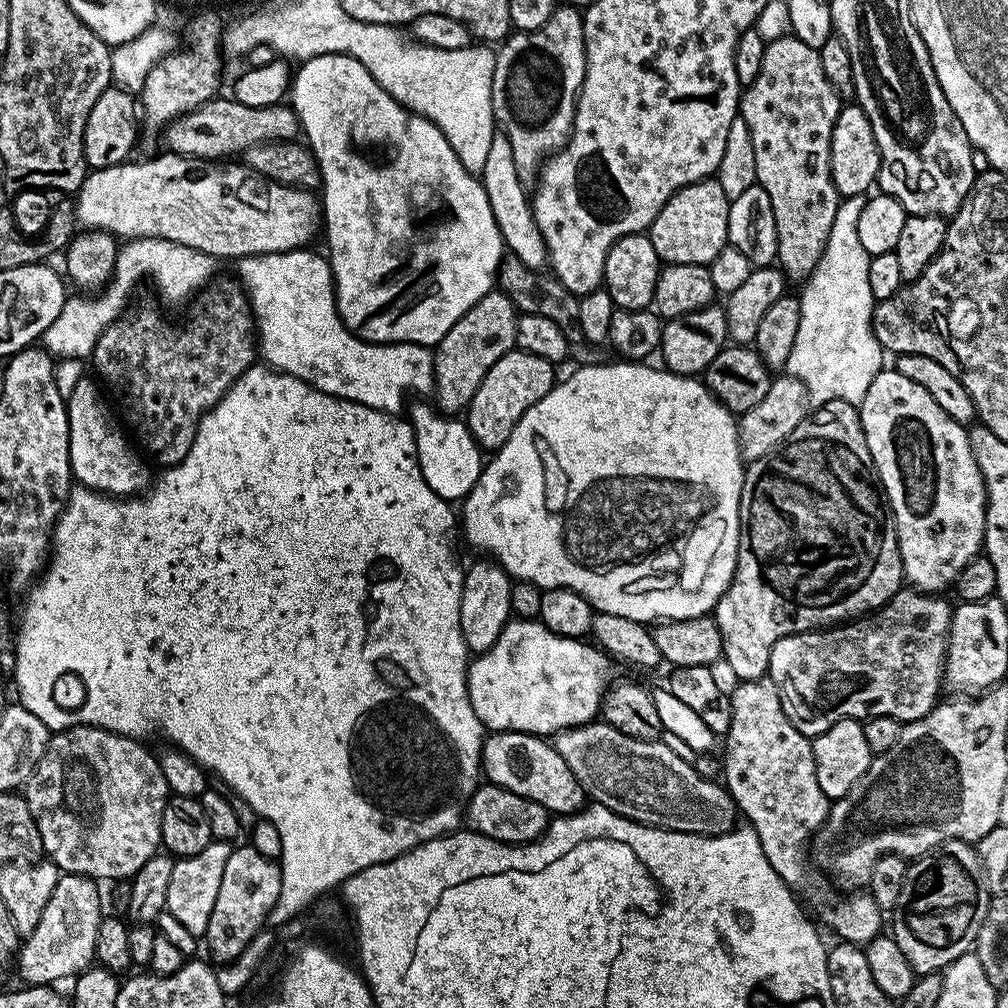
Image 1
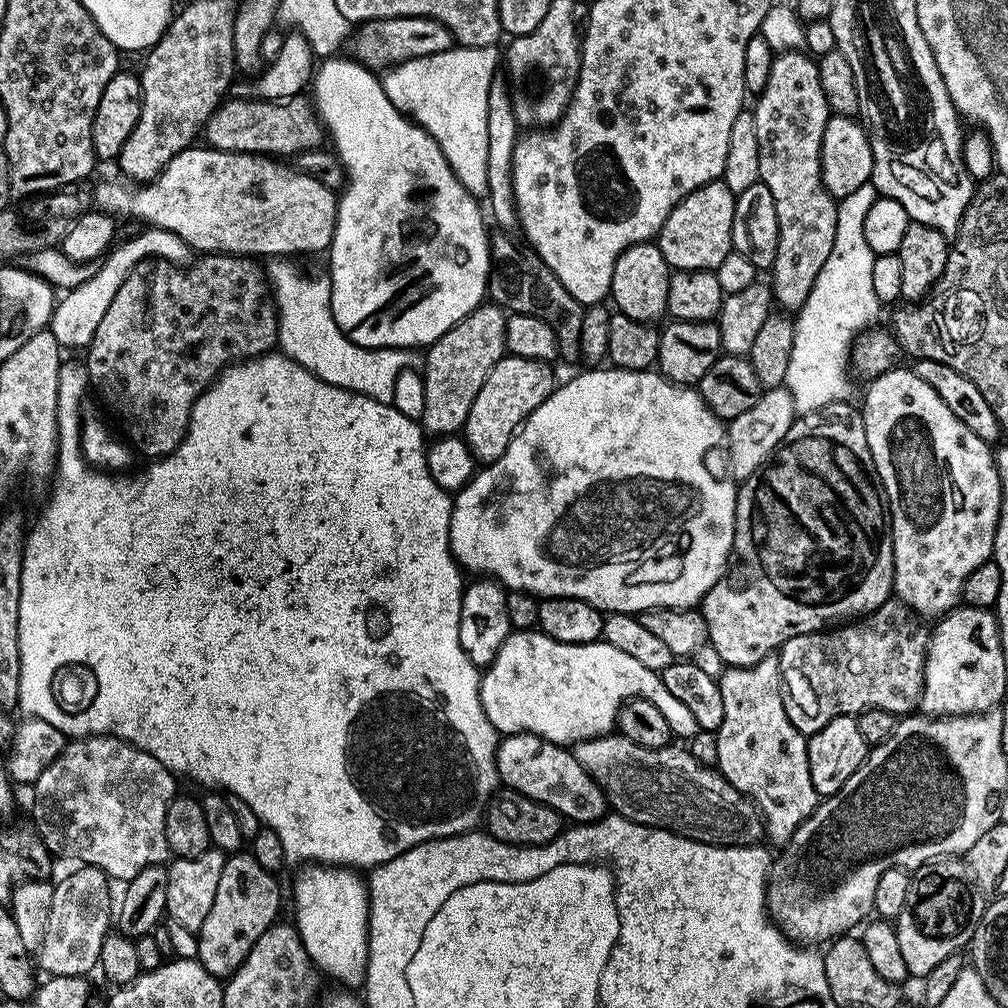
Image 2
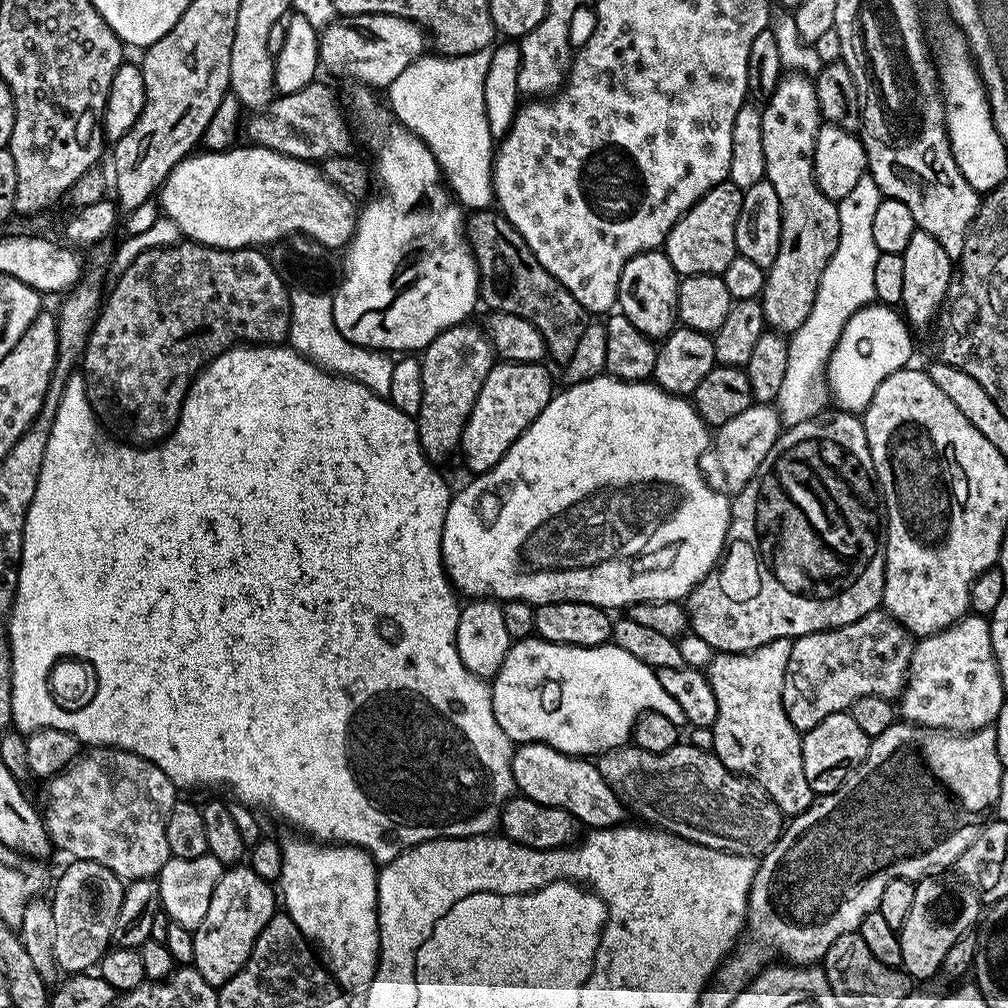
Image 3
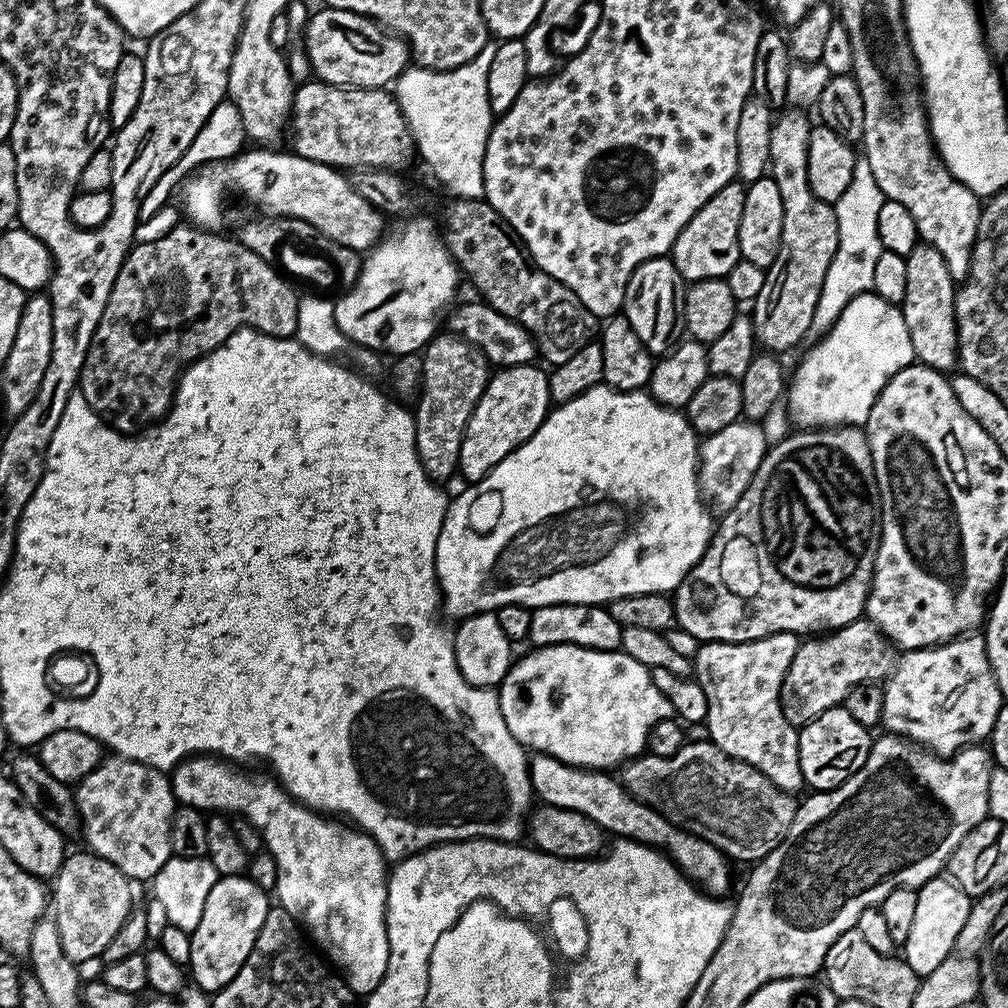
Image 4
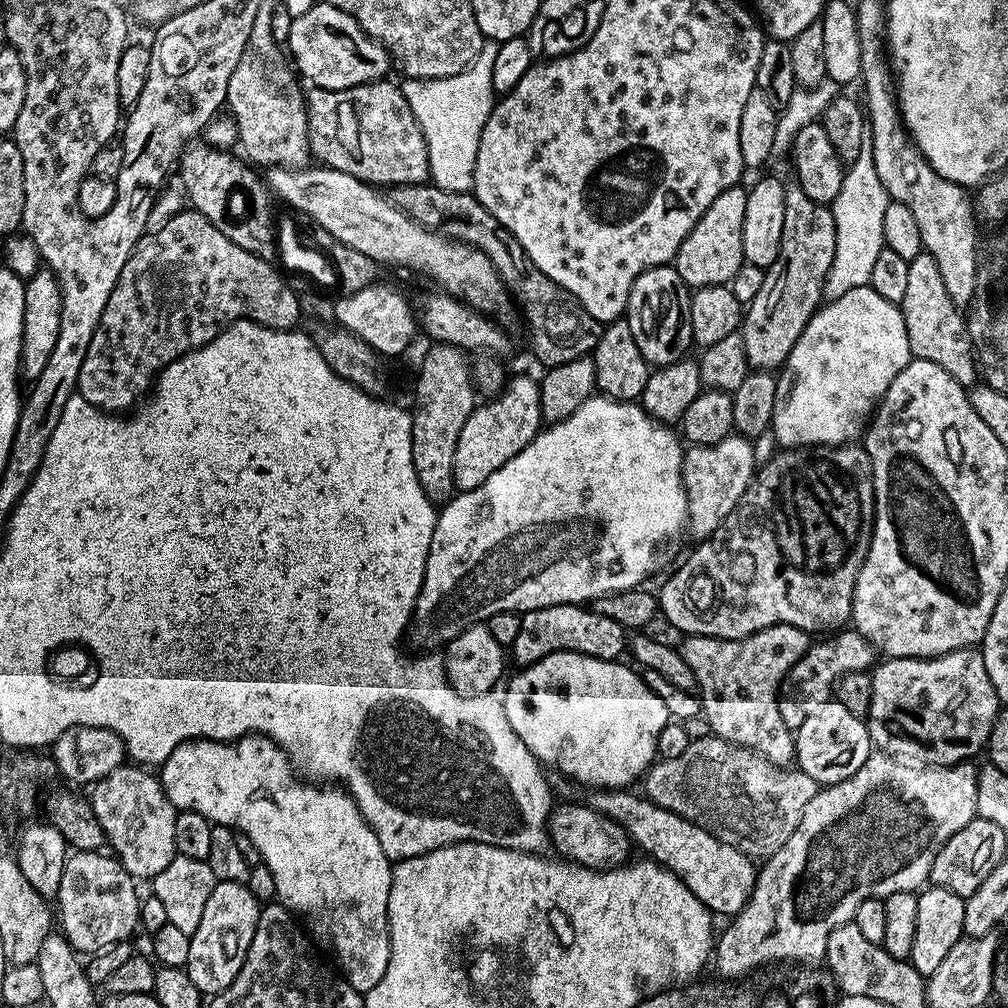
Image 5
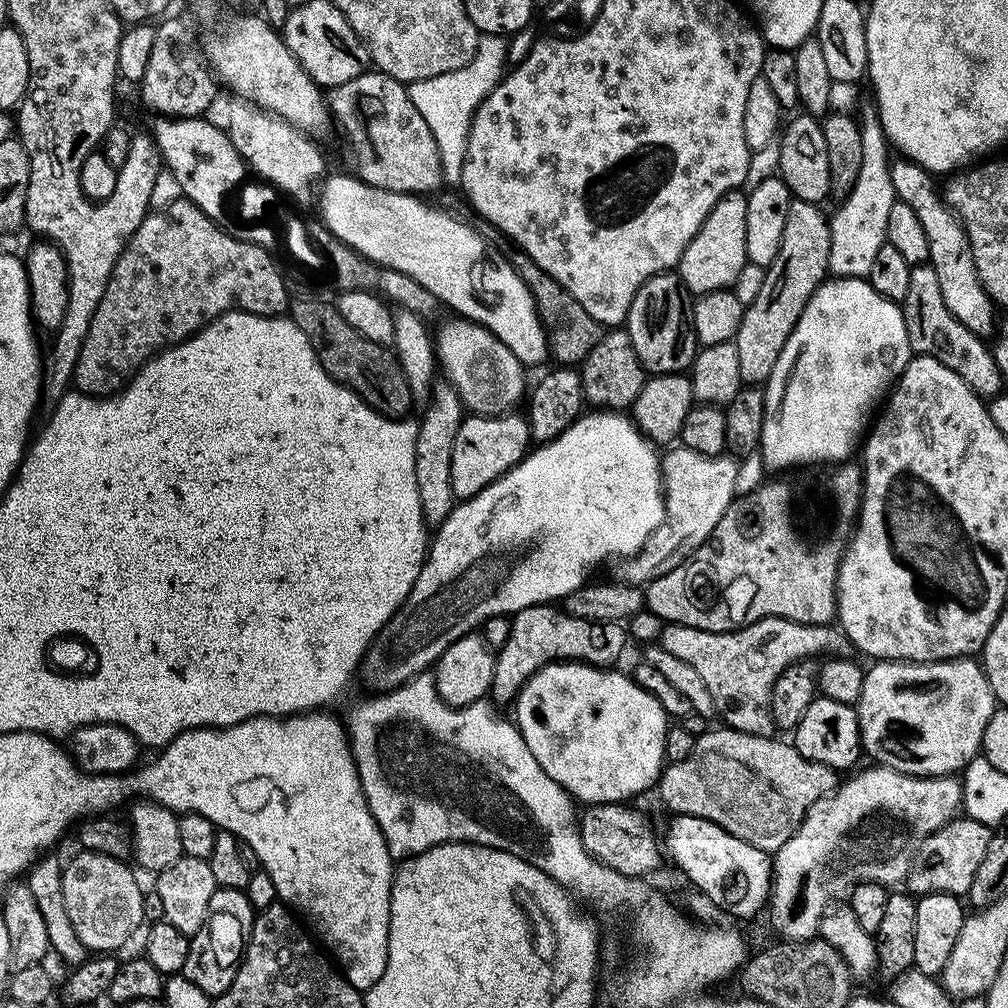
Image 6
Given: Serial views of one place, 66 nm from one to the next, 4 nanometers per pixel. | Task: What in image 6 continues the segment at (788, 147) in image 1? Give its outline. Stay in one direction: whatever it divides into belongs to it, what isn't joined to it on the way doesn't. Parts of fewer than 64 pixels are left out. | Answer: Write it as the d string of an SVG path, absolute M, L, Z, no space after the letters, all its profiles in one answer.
M793 198L786 210L786 226L782 230L782 246L778 246L778 258L774 258L772 265L765 271L758 298L746 305L742 326L738 326L734 341L738 350L738 374L745 385L760 386L767 381L770 370L774 370L774 362L778 362L778 354L782 354L782 346L786 346L786 338L790 338L802 310L806 310L806 302L810 302L816 287L823 284L829 275L831 226L829 217L826 214L824 217L822 209L820 204Z

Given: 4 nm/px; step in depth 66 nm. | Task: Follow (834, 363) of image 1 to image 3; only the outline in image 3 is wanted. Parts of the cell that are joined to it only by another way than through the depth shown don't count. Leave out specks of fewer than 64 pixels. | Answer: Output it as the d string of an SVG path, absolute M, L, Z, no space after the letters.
M867 172L850 193L846 194L846 198L837 203L838 249L822 272L818 294L815 295L809 317L788 339L785 377L782 378L781 389L778 390L778 398L774 402L784 428L793 428L804 421L815 419L829 405L829 356L849 318L858 309L875 301L874 269L881 252L875 245L873 226L875 211L883 199L883 192L874 182L871 173Z

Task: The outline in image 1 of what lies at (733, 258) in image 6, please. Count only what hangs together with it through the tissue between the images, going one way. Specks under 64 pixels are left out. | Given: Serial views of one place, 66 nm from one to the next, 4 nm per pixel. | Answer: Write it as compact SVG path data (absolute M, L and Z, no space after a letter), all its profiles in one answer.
M714 178L699 180L685 188L679 190L672 195L666 202L666 206L662 206L662 210L658 210L658 218L654 218L654 222L647 230L646 235L650 238L650 242L654 246L654 250L658 254L658 258L665 265L669 264L702 264L709 265L714 262L714 258L718 258L718 254L722 254L722 250L729 247L728 243L728 195L726 190L722 190L722 186Z

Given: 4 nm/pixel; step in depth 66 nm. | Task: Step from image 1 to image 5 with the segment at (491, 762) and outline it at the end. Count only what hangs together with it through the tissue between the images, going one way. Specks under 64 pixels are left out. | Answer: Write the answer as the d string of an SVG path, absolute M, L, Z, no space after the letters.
M592 790L586 797L588 807L598 810L606 818L618 822L645 857L667 868L683 882L717 917L731 918L741 912L756 885L758 871L753 857L742 850L714 838L702 826L658 806L643 794L635 796L632 790Z

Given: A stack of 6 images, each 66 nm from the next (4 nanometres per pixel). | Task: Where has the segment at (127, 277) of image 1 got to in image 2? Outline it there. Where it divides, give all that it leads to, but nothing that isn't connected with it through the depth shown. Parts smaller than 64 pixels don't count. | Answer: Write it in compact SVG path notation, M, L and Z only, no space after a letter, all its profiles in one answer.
M151 226L145 227L136 237L117 243L103 257L101 269L92 278L60 296L62 297L60 309L53 314L52 324L50 324L50 330L56 341L65 349L87 349L94 338L94 330L98 330L98 322L102 322L106 310L110 310L110 302L114 302L114 294L118 294L122 282L126 282L130 270L134 270L138 262L149 258L163 258L177 266L184 266L189 263L190 249L188 243L178 234Z

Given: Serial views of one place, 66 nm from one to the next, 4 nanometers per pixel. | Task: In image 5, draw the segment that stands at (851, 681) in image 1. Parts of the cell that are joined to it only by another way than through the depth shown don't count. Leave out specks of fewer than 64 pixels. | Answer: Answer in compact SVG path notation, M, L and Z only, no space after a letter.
M840 630L827 638L811 645L798 662L786 675L780 684L780 697L778 698L778 714L782 714L782 722L793 730L802 726L818 706L822 706L827 700L833 699L836 684L846 674L851 672L866 672L873 667L874 649L872 644L862 634L855 630Z

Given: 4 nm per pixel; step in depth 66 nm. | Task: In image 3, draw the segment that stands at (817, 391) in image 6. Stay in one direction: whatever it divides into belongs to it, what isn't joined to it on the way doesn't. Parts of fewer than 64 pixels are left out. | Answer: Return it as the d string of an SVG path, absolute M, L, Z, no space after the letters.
M873 302L854 313L841 332L827 367L828 390L833 401L843 411L863 413L874 398L874 390L890 374L909 367L912 356L912 336L909 325L895 307Z

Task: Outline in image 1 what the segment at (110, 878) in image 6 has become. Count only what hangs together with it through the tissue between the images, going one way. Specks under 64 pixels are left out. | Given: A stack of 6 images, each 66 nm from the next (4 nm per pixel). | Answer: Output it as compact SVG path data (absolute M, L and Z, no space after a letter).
M61 875L38 926L21 943L18 949L20 976L28 986L52 986L55 980L75 978L93 963L96 951L94 938L98 938L98 926L102 919L100 892L97 881L91 876Z

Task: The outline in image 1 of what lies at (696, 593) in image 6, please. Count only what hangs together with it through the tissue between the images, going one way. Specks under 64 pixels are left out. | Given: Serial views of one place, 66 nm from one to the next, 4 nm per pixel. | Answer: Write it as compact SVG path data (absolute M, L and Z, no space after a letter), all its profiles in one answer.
M834 400L817 407L812 413L773 452L768 452L762 458L751 461L744 473L740 499L738 562L730 586L724 591L714 609L716 625L722 634L724 647L722 659L730 662L730 666L734 666L734 674L738 674L741 682L765 679L770 662L770 650L774 642L799 632L810 632L821 626L836 626L841 622L863 617L886 604L888 599L900 591L905 583L904 567L896 541L896 522L892 519L886 497L880 487L880 477L876 474L872 455L866 446L866 434L862 430L859 407L851 405L850 402Z

